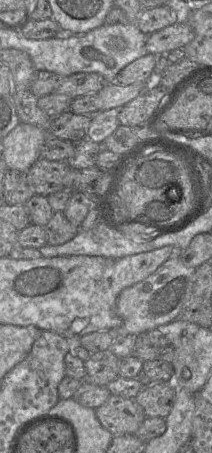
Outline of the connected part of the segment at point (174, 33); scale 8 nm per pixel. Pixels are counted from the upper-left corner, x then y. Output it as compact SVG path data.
M181 20L173 25L147 35L145 47L154 55L167 54L169 51L184 48L194 37L190 25Z

